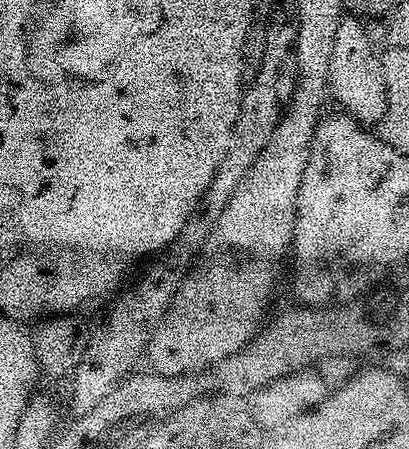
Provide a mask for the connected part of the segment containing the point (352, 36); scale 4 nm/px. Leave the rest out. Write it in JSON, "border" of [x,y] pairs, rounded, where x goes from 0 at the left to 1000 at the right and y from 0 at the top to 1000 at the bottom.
{"border":[[[844,36],[824,71],[822,105],[814,107],[809,203],[817,220],[822,216],[836,234],[831,238],[900,285],[934,278],[949,254],[949,178],[934,127],[917,107],[900,60],[873,40]]]}

